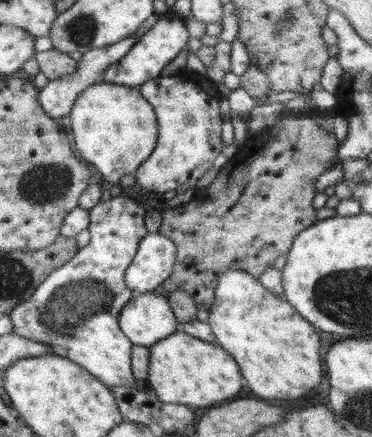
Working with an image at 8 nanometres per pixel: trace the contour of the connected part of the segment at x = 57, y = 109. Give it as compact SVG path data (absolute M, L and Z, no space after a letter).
M132 34L130 37L127 37L127 39L121 39L121 41L117 41L117 43L113 43L111 46L87 51L83 54L82 59L77 62L76 71L69 75L64 75L59 79L54 79L47 83L43 89L38 91L37 99L43 111L56 121L62 117L68 116L72 110L73 104L75 104L75 101L79 98L79 95L81 95L85 89L88 89L89 86L97 84L100 73L107 69L109 65L113 66L113 63L118 63L119 59L129 54L129 50L131 50L131 47L135 45L137 41L137 37Z

